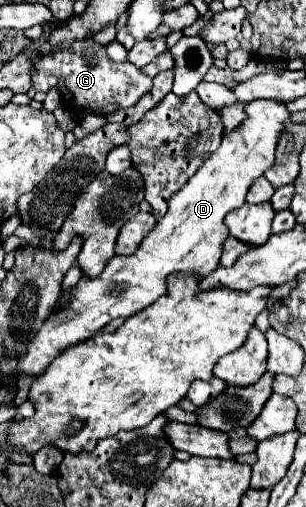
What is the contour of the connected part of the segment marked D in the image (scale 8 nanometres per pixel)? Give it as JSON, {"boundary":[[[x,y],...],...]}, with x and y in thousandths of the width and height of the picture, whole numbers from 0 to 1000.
{"boundary":[[[830,195],[830,199],[804,203],[804,235],[765,258],[745,258],[725,270],[725,286],[667,318],[654,337],[588,377],[575,377],[556,389],[549,420],[510,440],[510,448],[490,456],[490,464],[458,479],[451,495],[438,503],[373,503],[314,550],[268,546],[261,558],[235,570],[229,602],[209,609],[183,609],[150,629],[144,645],[92,677],[92,696],[65,708],[59,736],[137,740],[137,732],[150,732],[150,724],[170,716],[170,708],[203,688],[294,669],[320,649],[333,649],[346,637],[359,637],[379,625],[425,625],[464,609],[477,609],[529,582],[529,550],[549,546],[556,538],[569,538],[569,535],[575,538],[647,538],[654,546],[673,546],[686,535],[699,535],[719,519],[725,479],[745,471],[732,428],[758,412],[778,412],[804,400],[804,377],[817,377],[824,361],[895,325],[895,298],[902,298],[908,274],[922,270],[922,250],[941,235],[948,235],[948,219],[928,199]]]}

